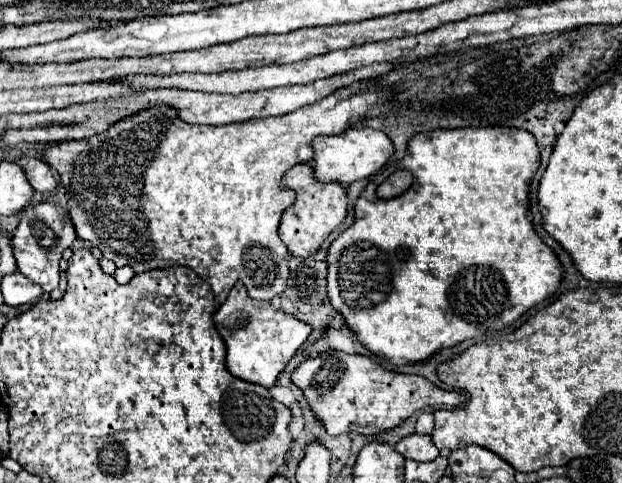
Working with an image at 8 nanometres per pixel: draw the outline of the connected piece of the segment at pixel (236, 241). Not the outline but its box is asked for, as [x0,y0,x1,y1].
[43,82,393,306]

